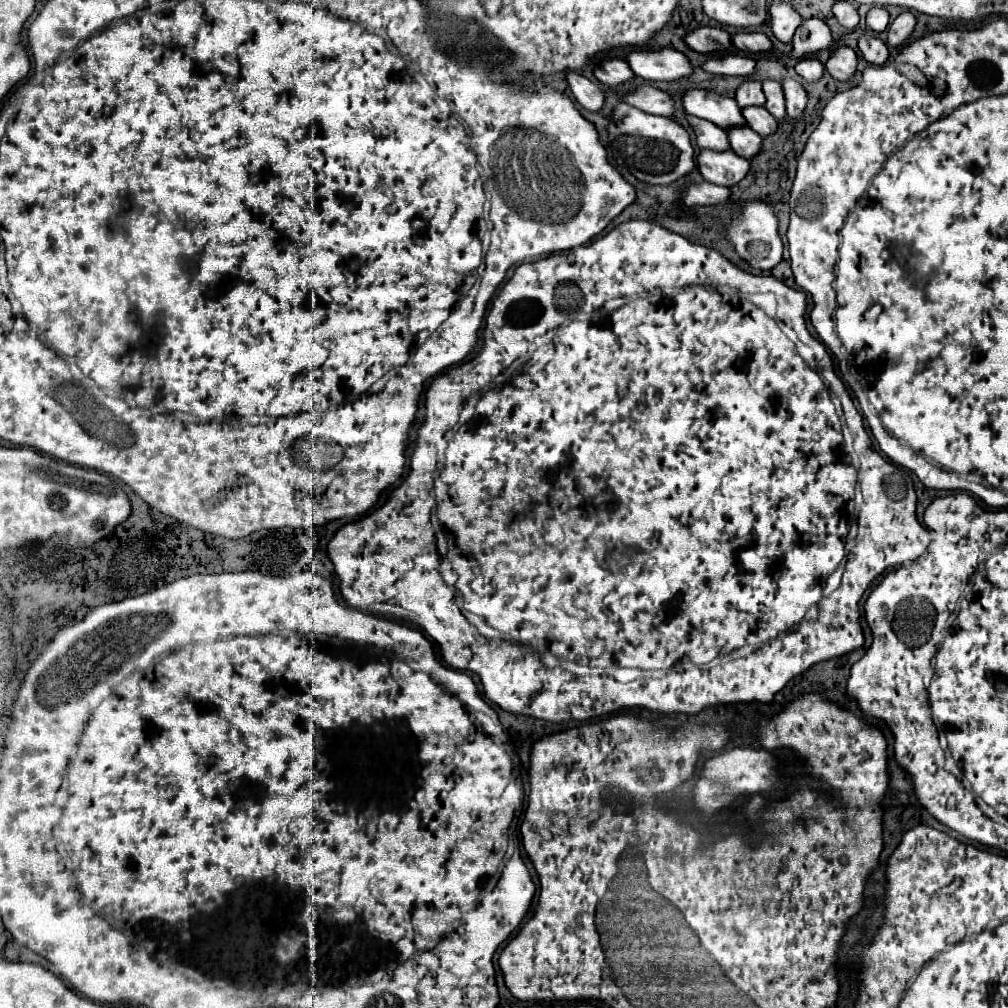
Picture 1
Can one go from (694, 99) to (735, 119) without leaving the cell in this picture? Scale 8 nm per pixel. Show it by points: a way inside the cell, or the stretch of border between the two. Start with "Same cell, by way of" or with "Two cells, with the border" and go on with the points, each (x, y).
Same cell, by way of (725, 112)

